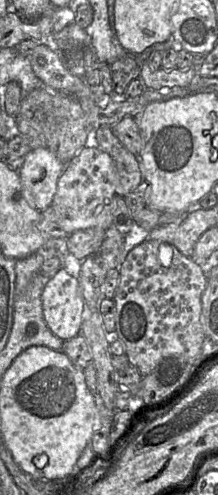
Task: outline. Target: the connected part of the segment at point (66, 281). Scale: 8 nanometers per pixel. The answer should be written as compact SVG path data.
M63 268L43 288L44 321L53 335L66 341L81 334L84 299L79 280Z

